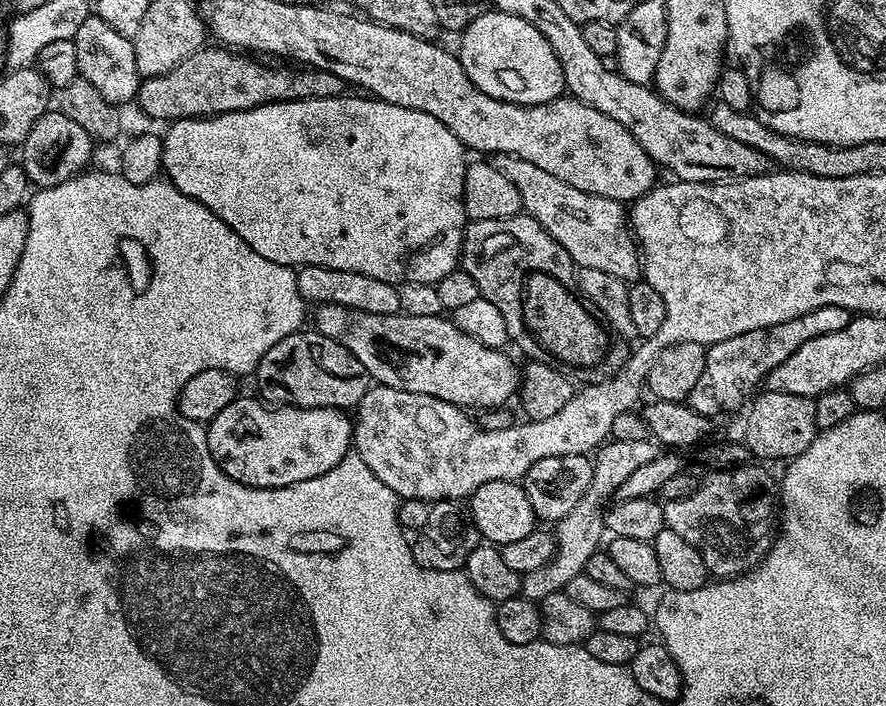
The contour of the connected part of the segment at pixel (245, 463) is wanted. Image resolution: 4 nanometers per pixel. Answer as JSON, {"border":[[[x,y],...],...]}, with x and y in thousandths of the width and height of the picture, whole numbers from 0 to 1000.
{"border":[[[272,559],[262,567],[255,581],[251,581],[240,595],[234,596],[235,630],[242,654],[264,683],[279,691],[322,691],[332,683],[345,683],[345,677],[359,677],[368,666],[377,666],[381,654],[394,644],[398,633],[398,596],[393,595],[383,578],[327,578],[299,572],[283,559]]]}

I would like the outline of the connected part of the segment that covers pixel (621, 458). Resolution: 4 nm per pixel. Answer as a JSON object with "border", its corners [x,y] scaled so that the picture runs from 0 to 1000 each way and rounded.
{"border":[[[735,620],[725,626],[702,626],[687,622],[673,636],[668,652],[668,676],[666,688],[661,688],[661,700],[657,700],[657,705],[652,705],[648,722],[643,722],[643,728],[639,728],[639,734],[626,738],[626,788],[612,807],[598,807],[588,814],[588,844],[593,844],[596,850],[612,851],[616,847],[616,841],[635,839],[638,830],[643,824],[643,819],[656,814],[657,802],[667,796],[668,786],[676,776],[678,780],[679,766],[684,759],[682,727],[687,718],[688,710],[694,704],[698,688],[702,688],[702,683],[707,683],[707,676],[711,670],[729,660],[729,654],[738,654],[738,649],[743,649],[745,643],[746,636],[743,633],[742,625]]]}

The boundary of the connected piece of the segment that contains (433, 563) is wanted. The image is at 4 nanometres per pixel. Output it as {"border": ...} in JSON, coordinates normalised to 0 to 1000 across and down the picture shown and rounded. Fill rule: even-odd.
{"border":[[[456,708],[450,715],[451,741],[463,755],[465,786],[476,803],[515,810],[530,783],[542,775],[542,754],[525,727],[519,727],[519,717],[508,708]]]}

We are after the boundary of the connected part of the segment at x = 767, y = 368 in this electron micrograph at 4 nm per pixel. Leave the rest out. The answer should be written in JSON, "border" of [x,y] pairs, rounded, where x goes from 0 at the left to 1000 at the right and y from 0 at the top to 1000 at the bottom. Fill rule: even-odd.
{"border":[[[933,431],[923,439],[914,439],[914,445],[892,450],[892,456],[842,467],[842,473],[828,473],[828,479],[819,479],[819,484],[802,489],[797,497],[797,518],[783,552],[779,552],[774,571],[788,586],[800,592],[809,592],[816,584],[831,584],[835,576],[836,582],[854,559],[869,527],[887,507],[892,507],[892,501],[896,501],[905,484],[914,484],[914,479],[928,479],[928,473],[941,473],[951,467],[962,449],[963,443],[956,442],[950,433]]]}

